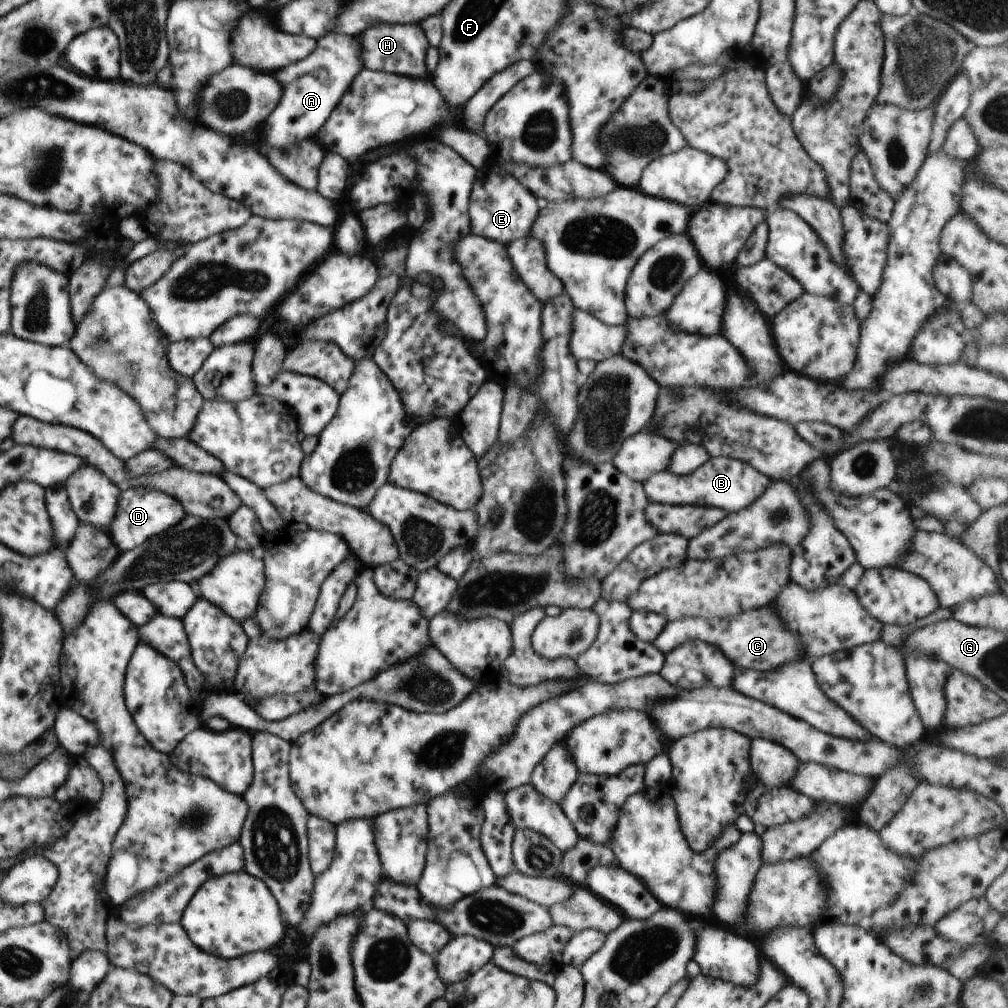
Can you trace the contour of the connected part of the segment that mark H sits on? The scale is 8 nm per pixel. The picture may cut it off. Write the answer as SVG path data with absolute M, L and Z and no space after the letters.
M386 24L368 27L360 36L361 59L366 69L402 75L413 79L430 78L425 58L429 47L428 39L419 24Z

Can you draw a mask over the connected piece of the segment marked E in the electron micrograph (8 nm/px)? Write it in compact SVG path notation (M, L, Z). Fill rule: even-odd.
M491 162L477 169L469 198L469 221L472 234L496 240L500 244L528 238L542 202L538 200L516 177Z

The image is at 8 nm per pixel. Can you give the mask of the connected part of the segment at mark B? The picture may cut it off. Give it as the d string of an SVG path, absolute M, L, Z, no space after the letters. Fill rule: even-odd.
M709 458L700 468L687 475L677 475L668 468L645 480L644 490L650 503L667 505L704 505L724 509L727 514L752 504L769 488L770 480L751 464L732 458Z

